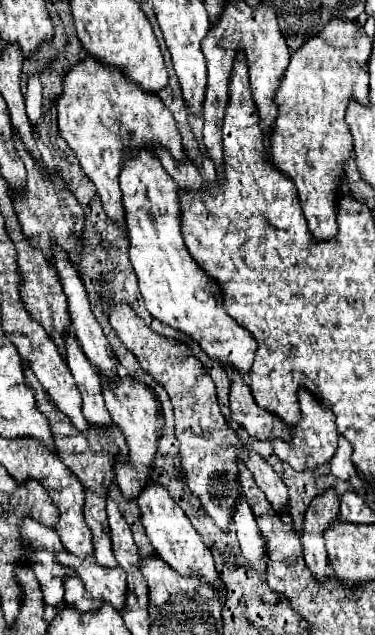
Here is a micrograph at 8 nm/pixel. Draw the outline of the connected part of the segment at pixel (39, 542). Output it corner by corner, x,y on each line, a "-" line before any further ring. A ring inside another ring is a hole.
22,519
22,543
26,543
26,557
32,561
32,569
40,581
44,603
56,605
64,597
64,577
74,571
58,565
54,551
64,551
56,531
34,523
34,519

